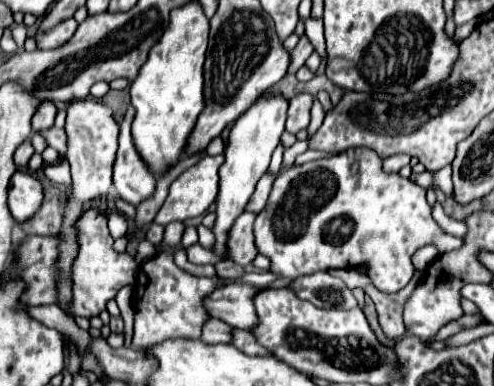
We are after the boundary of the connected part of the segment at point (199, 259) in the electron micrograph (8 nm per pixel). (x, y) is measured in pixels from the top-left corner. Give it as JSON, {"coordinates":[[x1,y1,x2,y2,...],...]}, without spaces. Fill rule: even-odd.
{"coordinates":[[195,244,195,246,187,248,185,252,187,252,187,258,191,264,217,264,219,262,219,258,211,250,205,250,201,244]]}

